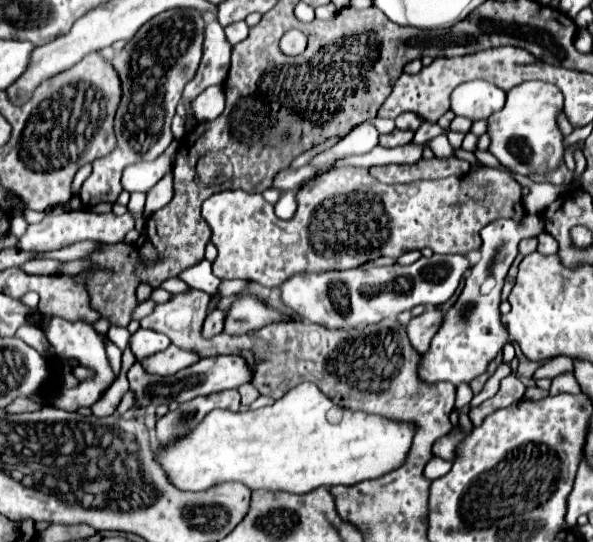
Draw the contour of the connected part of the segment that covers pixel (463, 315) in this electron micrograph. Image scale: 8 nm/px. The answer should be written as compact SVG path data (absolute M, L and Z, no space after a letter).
M524 215L520 221L514 219L496 219L488 223L482 231L482 247L480 247L480 261L472 265L472 273L466 279L466 285L452 305L444 313L444 321L438 333L432 339L428 353L422 355L418 365L420 381L432 385L448 381L454 387L460 383L470 383L472 379L486 373L488 365L502 353L504 345L508 345L508 331L500 321L500 291L504 285L504 277L518 255L518 243L528 237L538 237L544 231L544 221L540 217Z

